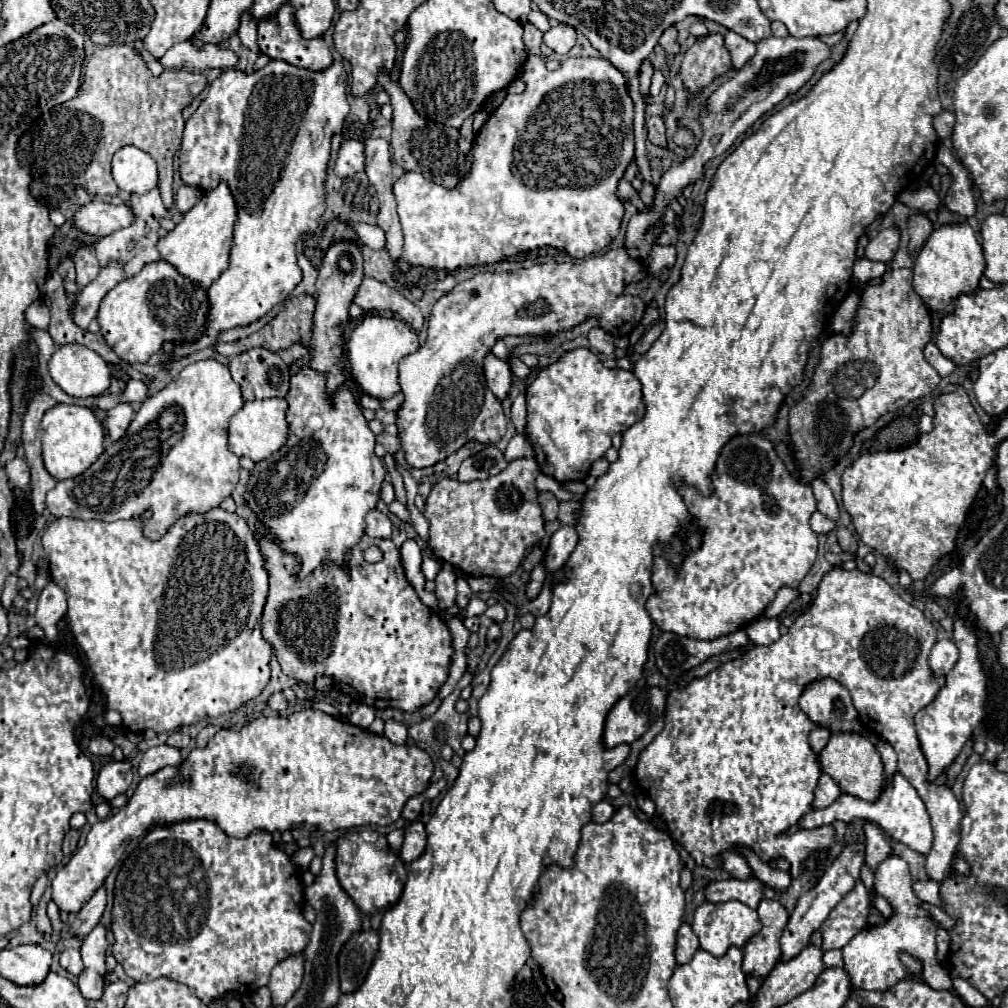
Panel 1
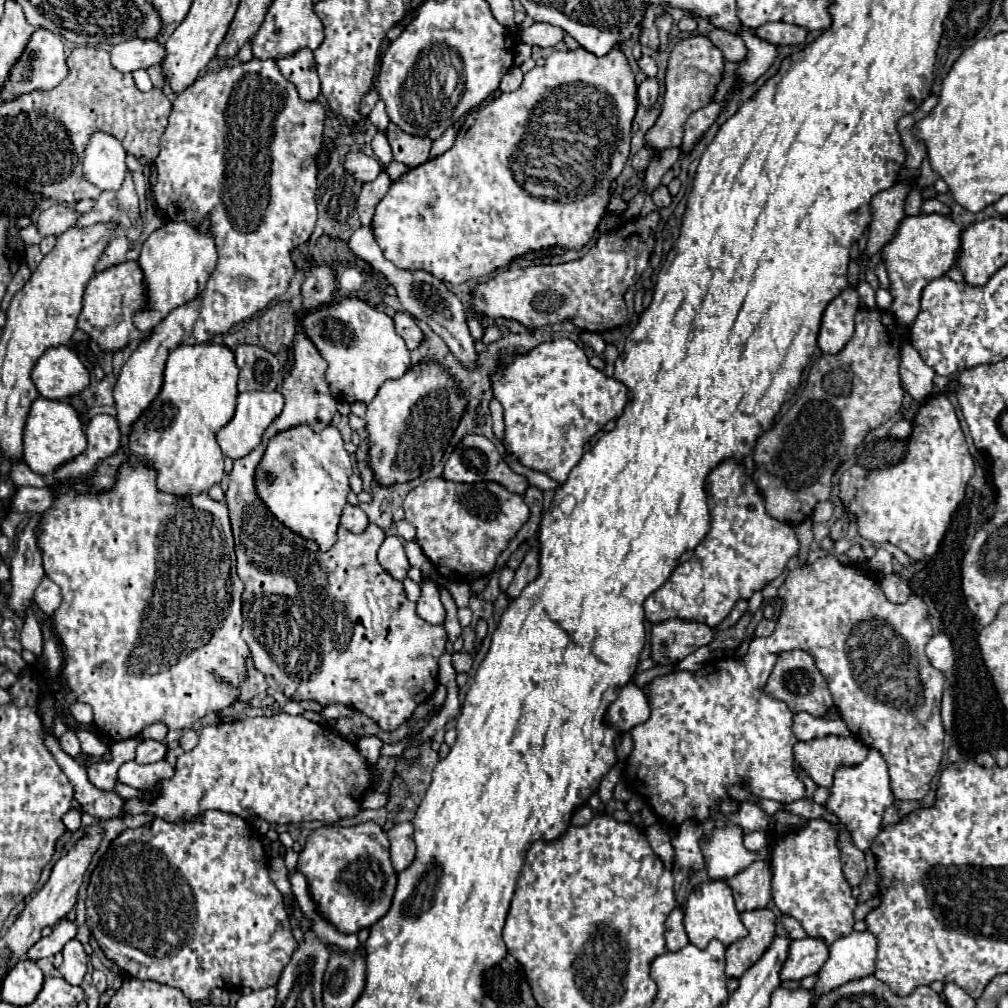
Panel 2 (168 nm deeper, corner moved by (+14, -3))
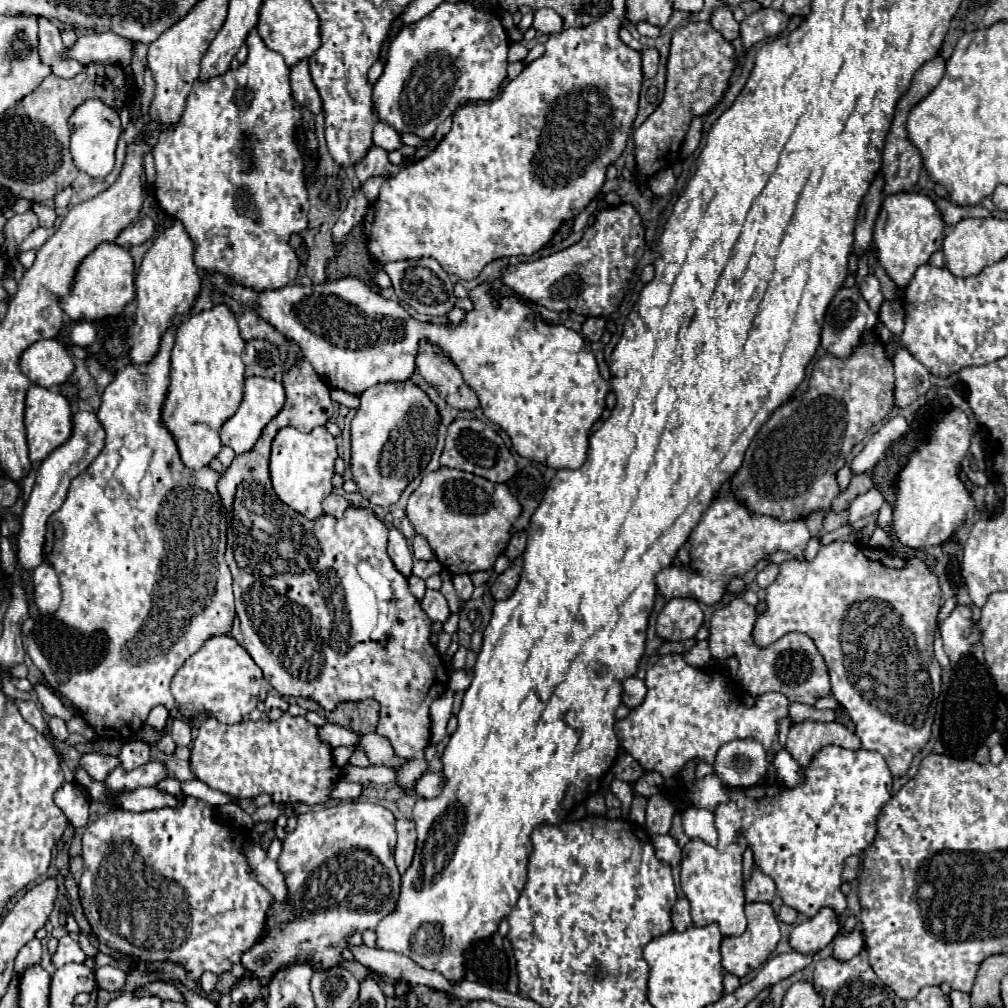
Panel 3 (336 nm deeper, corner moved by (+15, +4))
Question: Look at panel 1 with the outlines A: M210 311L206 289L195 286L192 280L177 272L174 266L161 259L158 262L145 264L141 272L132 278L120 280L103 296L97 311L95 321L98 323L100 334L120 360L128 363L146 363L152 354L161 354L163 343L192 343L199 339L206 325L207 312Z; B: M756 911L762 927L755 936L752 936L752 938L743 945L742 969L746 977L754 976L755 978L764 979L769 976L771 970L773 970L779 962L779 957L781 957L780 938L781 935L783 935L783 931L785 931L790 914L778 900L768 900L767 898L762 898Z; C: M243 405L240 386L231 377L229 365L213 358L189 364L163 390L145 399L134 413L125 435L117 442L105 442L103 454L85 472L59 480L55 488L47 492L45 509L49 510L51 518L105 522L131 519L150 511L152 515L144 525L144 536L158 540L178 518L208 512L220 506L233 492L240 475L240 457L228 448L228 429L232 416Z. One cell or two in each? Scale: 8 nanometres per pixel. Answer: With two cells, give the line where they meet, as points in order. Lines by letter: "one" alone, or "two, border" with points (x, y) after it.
A: one
B: one
C: one

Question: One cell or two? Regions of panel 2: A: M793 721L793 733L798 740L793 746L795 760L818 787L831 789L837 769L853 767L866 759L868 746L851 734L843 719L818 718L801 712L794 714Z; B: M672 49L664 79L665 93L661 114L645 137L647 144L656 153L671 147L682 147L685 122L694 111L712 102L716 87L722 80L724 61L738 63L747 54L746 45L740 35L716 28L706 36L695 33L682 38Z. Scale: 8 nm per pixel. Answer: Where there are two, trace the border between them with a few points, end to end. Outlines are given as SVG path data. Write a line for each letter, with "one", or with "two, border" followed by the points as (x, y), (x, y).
A: two, border (851, 734), (846, 736), (827, 734), (808, 741), (798, 741)
B: two, border (706, 36), (722, 54), (724, 60)

